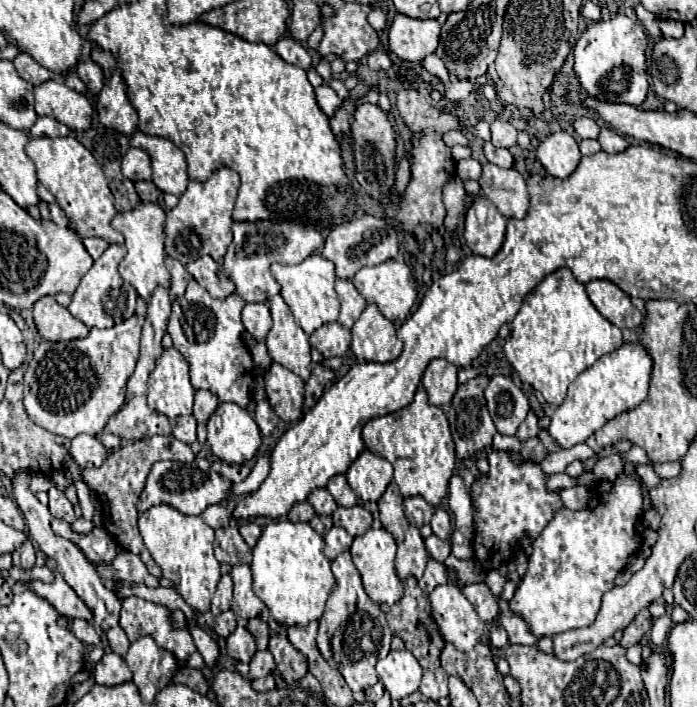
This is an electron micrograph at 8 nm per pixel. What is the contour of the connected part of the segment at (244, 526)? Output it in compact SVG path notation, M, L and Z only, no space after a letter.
M242 522L240 526L238 526L238 530L240 530L240 534L242 534L242 538L246 540L246 544L248 546L254 546L256 544L256 538L260 536L260 526L258 524L254 524L254 522Z

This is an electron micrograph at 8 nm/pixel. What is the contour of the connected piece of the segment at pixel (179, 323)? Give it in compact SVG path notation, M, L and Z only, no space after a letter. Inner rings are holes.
M196 280L188 282L186 294L178 298L182 316L172 316L168 324L168 334L172 336L174 348L190 364L192 386L214 392L220 402L234 402L246 408L250 400L250 386L254 380L254 362L250 352L242 342L242 320L240 312L244 300L234 292L224 300L212 298Z

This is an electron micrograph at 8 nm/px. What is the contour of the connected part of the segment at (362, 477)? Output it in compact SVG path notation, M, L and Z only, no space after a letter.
M364 450L350 464L346 478L350 488L356 492L356 496L362 502L366 500L376 502L392 480L392 464L386 458L376 456L370 450Z

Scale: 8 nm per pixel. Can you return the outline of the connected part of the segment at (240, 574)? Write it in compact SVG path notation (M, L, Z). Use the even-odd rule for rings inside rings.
M236 564L230 572L234 580L234 602L232 610L240 618L254 618L258 616L266 606L264 602L254 594L252 590L252 574L248 564Z

